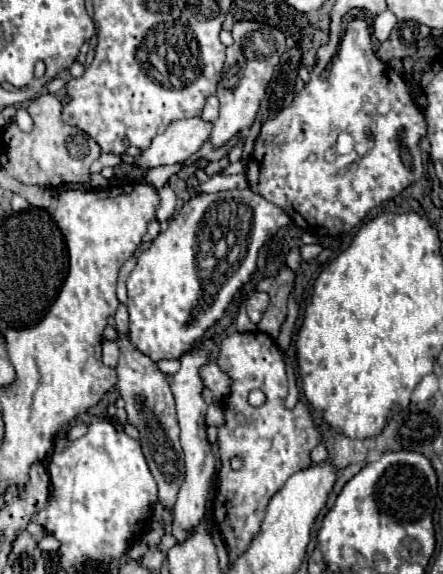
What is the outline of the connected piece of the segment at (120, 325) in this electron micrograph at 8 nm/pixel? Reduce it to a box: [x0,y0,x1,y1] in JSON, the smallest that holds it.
[115,305,129,333]

